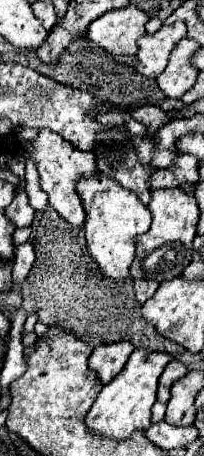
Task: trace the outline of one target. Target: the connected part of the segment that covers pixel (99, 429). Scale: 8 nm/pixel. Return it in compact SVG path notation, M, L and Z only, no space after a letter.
M134 349L126 367L122 373L112 379L108 385L102 387L100 395L96 397L90 413L86 415L86 425L90 431L98 435L106 435L110 439L126 439L130 437L136 429L146 431L150 427L150 417L152 417L152 405L156 403L156 389L158 389L158 379L172 359L170 353L162 351L148 351L148 349Z

